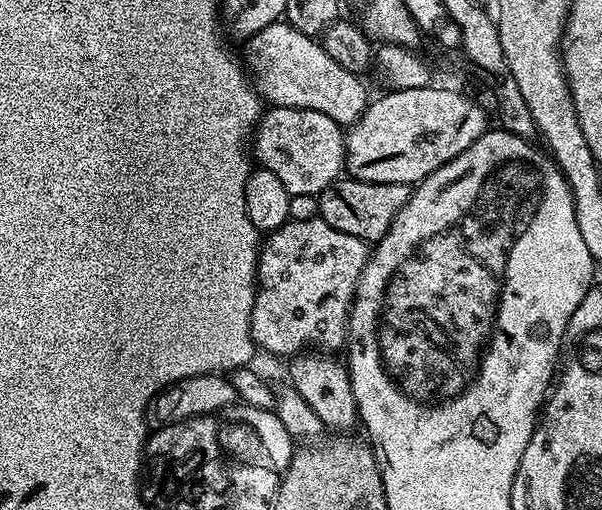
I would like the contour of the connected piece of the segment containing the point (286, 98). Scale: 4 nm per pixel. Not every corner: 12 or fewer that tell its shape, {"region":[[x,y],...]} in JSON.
{"region":[[279,21],[249,36],[245,70],[270,107],[341,125],[363,80]]}

